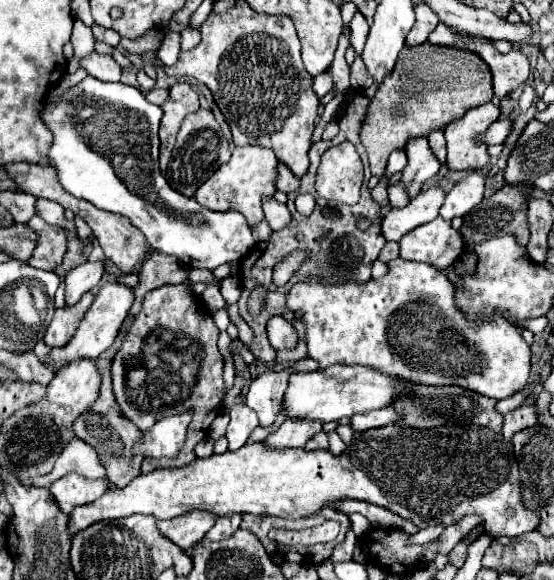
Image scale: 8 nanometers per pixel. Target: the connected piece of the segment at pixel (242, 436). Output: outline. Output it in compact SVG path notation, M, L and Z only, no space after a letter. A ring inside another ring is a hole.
M235 376L235 386L225 398L225 408L229 408L229 414L231 414L231 422L227 426L227 440L229 440L231 450L241 448L247 442L251 430L257 426L257 414L253 410L249 410L247 406L241 406L241 408L233 406L235 396L237 396L237 392L240 392L241 387L241 379Z

